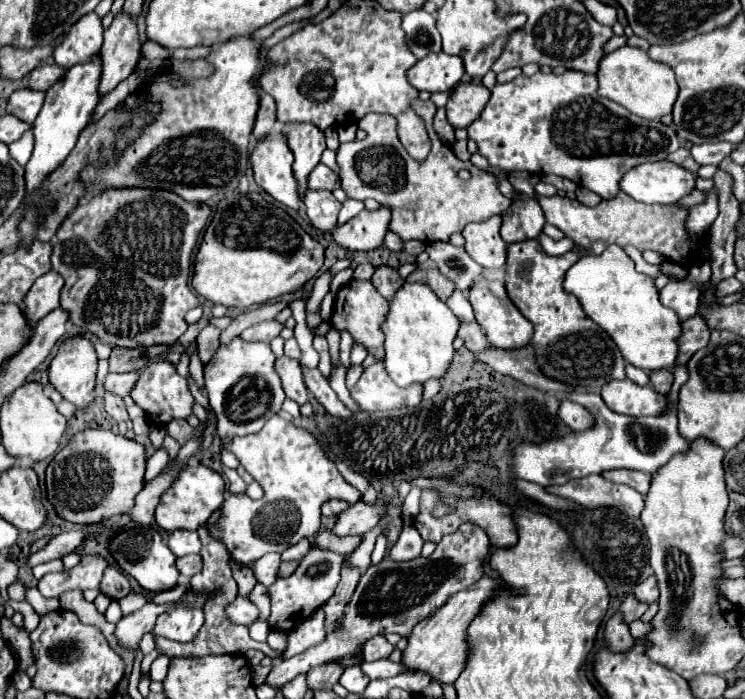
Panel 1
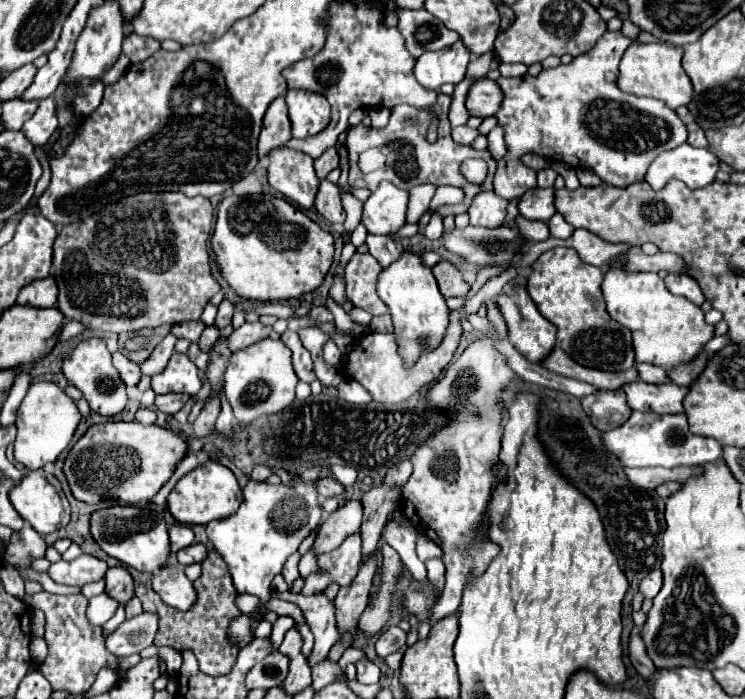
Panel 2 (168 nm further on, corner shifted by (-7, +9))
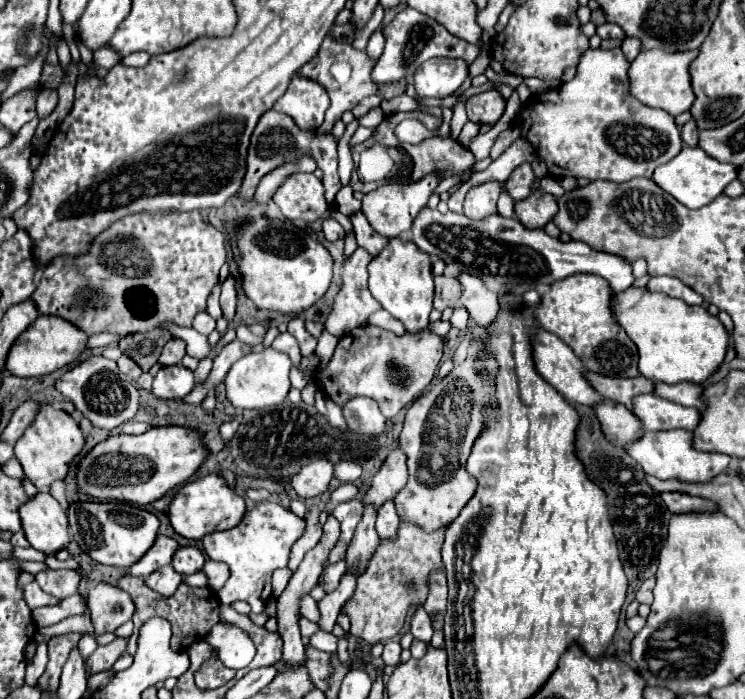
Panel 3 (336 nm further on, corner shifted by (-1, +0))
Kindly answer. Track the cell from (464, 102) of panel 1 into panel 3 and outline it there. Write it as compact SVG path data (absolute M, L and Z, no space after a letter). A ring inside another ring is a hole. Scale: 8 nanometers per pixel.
M496 90L482 92L482 94L470 96L466 100L468 120L472 120L476 124L490 124L490 126L494 126L500 120L504 108L506 108L506 102L500 96L500 92L496 92Z

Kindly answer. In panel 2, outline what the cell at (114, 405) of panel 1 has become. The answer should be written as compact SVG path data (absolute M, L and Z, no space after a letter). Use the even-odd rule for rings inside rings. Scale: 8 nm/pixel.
M118 351L118 353L114 353L114 367L118 369L118 373L120 373L122 381L124 381L128 387L132 387L134 383L138 383L138 381L140 381L140 377L142 377L140 367L138 367L134 361L130 361L130 359L122 357L122 353L120 353L120 351Z

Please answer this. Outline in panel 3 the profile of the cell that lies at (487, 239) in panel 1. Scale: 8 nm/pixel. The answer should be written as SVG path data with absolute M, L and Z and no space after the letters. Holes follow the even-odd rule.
M486 182L482 186L472 188L464 200L464 214L470 220L484 220L496 214L496 202L500 192L502 186L498 182Z

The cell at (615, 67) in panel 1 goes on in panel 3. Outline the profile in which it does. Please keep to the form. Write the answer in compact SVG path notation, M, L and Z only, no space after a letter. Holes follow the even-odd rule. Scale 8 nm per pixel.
M642 50L636 60L630 64L628 78L630 78L630 94L638 98L646 106L662 108L670 116L678 116L690 110L694 102L694 92L690 86L688 66L696 58L696 52L664 52L664 50Z

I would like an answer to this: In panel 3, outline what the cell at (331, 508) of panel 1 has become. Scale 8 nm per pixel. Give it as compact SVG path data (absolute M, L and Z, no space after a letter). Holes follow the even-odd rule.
M312 460L312 464L304 466L300 474L294 476L292 488L304 500L316 498L328 490L332 474L334 474L334 468L332 464L328 464L328 460Z

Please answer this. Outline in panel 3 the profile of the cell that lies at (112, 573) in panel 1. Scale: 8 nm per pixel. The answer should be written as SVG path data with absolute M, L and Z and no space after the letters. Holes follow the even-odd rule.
M100 582L88 592L88 612L96 632L114 632L134 614L134 604L118 586Z

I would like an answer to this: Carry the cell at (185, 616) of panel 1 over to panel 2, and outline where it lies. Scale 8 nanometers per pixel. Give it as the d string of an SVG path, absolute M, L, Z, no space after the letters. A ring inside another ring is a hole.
M168 563L166 567L160 567L156 573L152 573L152 587L166 605L182 611L190 609L196 601L196 591L184 575L184 565L180 563Z

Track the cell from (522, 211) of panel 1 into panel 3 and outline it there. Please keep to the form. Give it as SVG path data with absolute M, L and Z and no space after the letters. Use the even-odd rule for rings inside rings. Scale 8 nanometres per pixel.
M536 190L528 198L514 204L516 218L528 228L544 228L546 222L552 220L558 206L552 194Z

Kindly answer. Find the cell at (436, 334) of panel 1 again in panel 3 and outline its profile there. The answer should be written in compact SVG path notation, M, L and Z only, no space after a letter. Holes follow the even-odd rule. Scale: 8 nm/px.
M390 240L390 244L380 252L380 256L372 258L368 264L370 274L370 292L374 300L388 310L396 320L400 320L408 334L416 334L428 328L432 298L434 298L434 282L432 282L432 262L430 256L420 252L416 244L406 240Z

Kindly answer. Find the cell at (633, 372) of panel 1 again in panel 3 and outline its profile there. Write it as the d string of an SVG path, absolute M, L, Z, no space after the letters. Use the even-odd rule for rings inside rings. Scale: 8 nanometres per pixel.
M656 382L654 384L654 394L672 402L678 402L682 406L692 406L702 410L704 402L702 402L702 386L700 384L664 384L664 382Z

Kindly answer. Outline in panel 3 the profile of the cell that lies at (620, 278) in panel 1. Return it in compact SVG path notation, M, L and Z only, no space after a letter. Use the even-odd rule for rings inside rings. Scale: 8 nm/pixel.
M630 286L626 292L612 296L612 312L628 338L638 346L638 370L650 380L700 384L716 372L724 360L728 334L722 322L710 316L702 306L688 306L660 292Z

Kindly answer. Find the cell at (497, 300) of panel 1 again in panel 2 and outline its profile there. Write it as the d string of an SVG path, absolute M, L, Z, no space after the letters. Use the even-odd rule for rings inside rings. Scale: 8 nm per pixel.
M516 285L516 293L514 295L502 295L498 297L498 307L508 323L508 341L532 363L540 365L542 359L546 359L546 355L550 355L550 351L556 347L556 327L546 321L538 307L534 305L534 301L530 299L528 291L522 289L520 285Z

